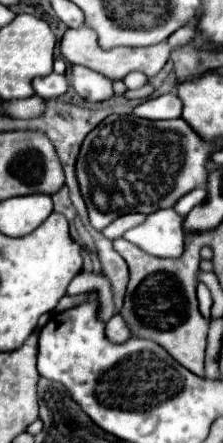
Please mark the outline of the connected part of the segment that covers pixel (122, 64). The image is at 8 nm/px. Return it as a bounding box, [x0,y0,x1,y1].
[59,27,169,81]

